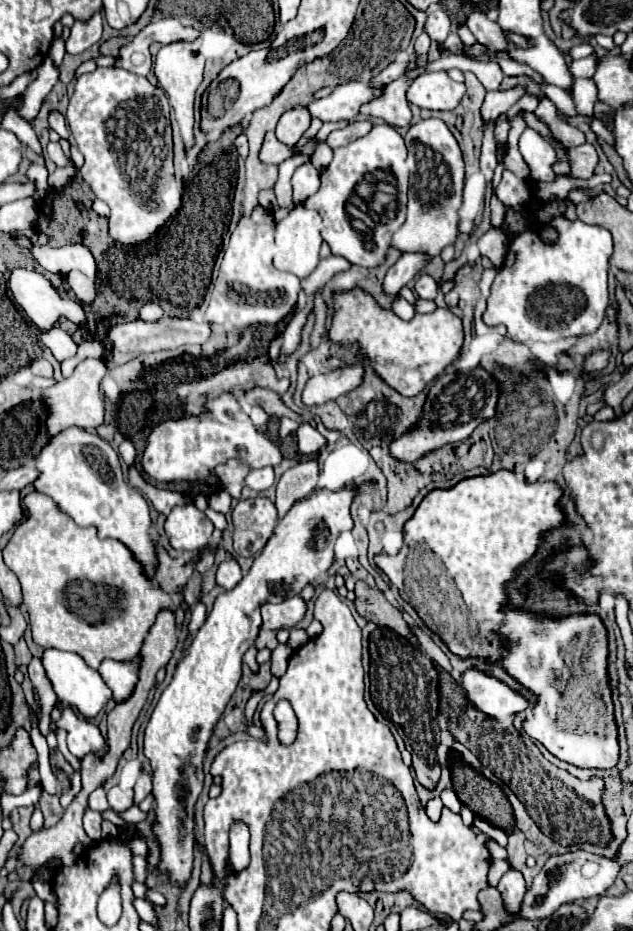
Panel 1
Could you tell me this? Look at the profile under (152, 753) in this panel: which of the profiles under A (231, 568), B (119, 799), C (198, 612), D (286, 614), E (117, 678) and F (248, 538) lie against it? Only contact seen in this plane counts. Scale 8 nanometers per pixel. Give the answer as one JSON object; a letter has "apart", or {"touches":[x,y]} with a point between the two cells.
{"A":{"touches":[236,584]},"B":"apart","C":{"touches":[197,631]},"D":{"touches":[272,601]},"E":"apart","F":{"touches":[268,539]}}

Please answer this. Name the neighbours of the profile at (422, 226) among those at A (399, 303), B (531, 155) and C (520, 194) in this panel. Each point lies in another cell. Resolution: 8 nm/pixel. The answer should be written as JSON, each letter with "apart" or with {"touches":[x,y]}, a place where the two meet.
{"A":"apart","B":"apart","C":"apart"}

